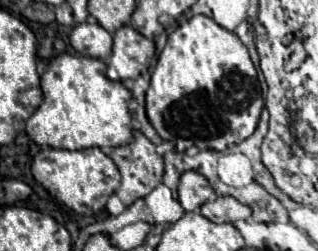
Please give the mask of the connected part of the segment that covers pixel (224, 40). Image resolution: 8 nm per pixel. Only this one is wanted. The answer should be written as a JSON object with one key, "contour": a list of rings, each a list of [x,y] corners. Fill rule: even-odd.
{"contour":[[[207,16],[185,20],[169,34],[159,54],[145,96],[145,110],[161,140],[173,142],[179,152],[189,146],[223,152],[231,144],[243,142],[255,132],[263,110],[257,72],[245,44]]]}

